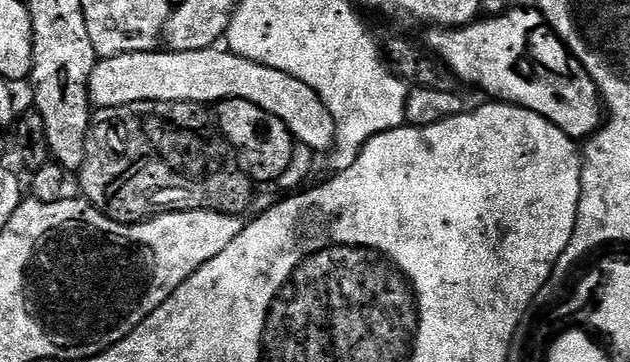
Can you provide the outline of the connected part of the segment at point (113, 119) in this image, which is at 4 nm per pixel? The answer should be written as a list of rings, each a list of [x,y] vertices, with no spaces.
[[[129,102],[125,106],[98,109],[91,118],[85,142],[85,162],[78,168],[77,176],[79,176],[80,186],[83,187],[82,195],[87,203],[106,214],[110,220],[116,220],[122,224],[138,224],[140,220],[158,216],[160,212],[205,210],[206,212],[224,212],[230,216],[239,216],[251,204],[251,187],[253,187],[251,177],[239,165],[239,160],[231,149],[230,142],[224,138],[222,132],[213,123],[212,113],[204,105],[193,102]]]

